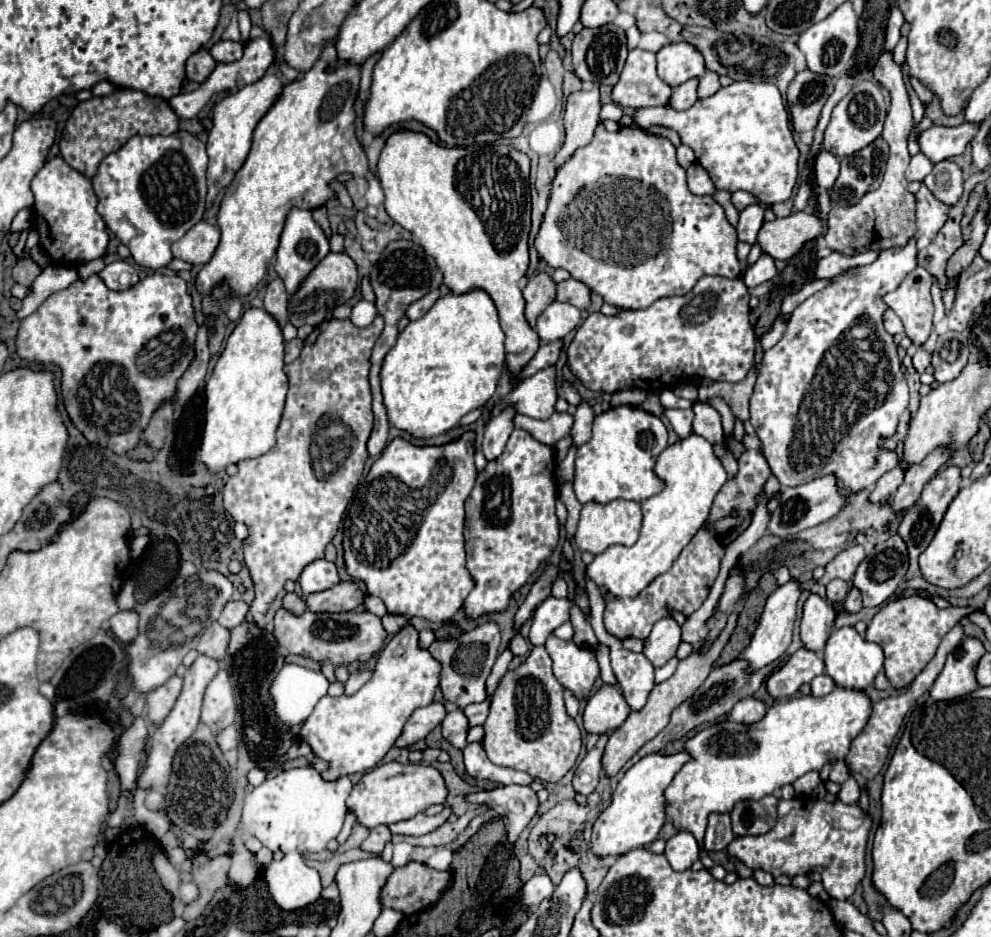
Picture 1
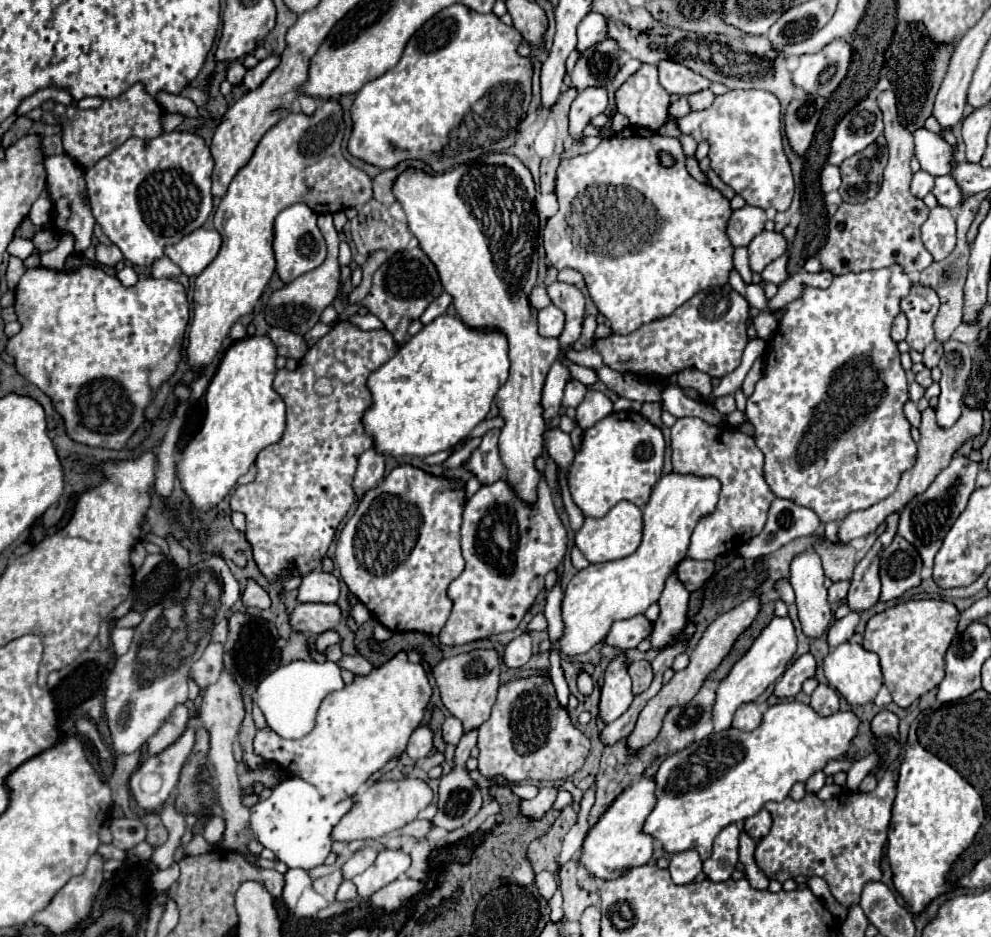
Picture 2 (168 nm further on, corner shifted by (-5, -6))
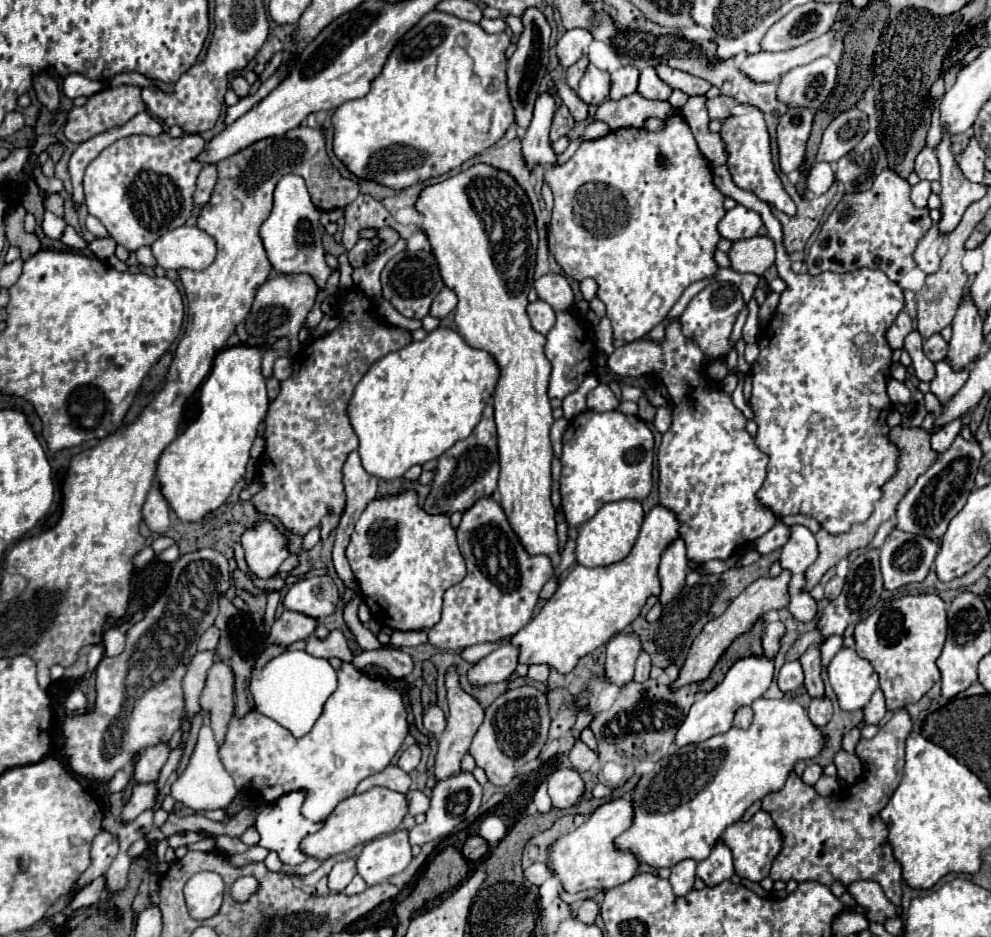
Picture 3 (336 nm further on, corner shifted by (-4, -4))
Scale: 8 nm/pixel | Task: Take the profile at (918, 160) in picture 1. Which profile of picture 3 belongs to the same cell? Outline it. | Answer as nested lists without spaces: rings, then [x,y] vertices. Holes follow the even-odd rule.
[[[920,181],[918,185],[914,185],[914,187],[912,187],[910,199],[912,199],[912,203],[914,203],[918,209],[926,207],[928,197],[930,197],[930,181]]]

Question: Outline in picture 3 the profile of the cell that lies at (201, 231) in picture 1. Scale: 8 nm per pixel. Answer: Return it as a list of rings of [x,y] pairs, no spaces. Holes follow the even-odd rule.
[[[182,225],[172,229],[170,233],[158,237],[150,247],[156,265],[162,269],[206,269],[216,257],[216,245],[210,235],[200,231],[198,227]]]

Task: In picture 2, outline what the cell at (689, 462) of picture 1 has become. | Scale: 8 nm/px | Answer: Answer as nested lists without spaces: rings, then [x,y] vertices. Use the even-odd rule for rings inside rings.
[[[671,471],[655,483],[651,499],[643,509],[643,541],[639,549],[623,559],[589,565],[569,581],[563,597],[565,633],[559,641],[561,653],[575,657],[589,651],[595,643],[605,639],[613,621],[645,613],[647,607],[659,599],[671,571],[675,571],[679,561],[687,555],[695,525],[715,511],[719,491],[719,479],[711,475],[697,477]]]

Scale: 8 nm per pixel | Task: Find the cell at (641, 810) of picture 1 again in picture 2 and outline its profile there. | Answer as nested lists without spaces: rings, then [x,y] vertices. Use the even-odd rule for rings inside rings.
[[[641,777],[637,783],[625,789],[597,821],[597,825],[589,829],[583,841],[583,853],[579,857],[581,865],[585,865],[585,869],[601,879],[615,879],[631,867],[645,865],[653,855],[655,841],[651,835],[643,835],[643,823],[651,813],[651,807],[655,807],[655,779]]]

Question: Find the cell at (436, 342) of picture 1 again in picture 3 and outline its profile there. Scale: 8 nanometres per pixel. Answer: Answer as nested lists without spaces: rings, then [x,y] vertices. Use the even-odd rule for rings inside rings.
[[[442,327],[428,333],[424,341],[412,341],[410,345],[384,355],[360,379],[346,405],[350,425],[360,439],[358,453],[362,467],[376,479],[394,481],[412,465],[424,465],[438,459],[456,441],[466,439],[478,425],[486,405],[484,397],[494,393],[498,377],[500,369],[486,351],[470,347],[456,331]]]

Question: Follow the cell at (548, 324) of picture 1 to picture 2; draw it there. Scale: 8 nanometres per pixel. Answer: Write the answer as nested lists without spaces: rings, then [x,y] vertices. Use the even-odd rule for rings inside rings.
[[[555,305],[541,309],[537,319],[539,319],[539,335],[541,337],[559,337],[565,327],[565,315]]]

